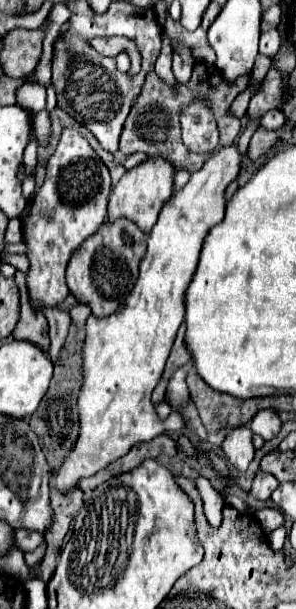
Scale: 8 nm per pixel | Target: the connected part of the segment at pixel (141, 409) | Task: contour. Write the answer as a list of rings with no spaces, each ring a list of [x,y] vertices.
[[[235,145],[221,147],[209,157],[209,161],[191,175],[189,183],[163,205],[149,233],[139,279],[125,307],[119,307],[113,315],[103,319],[89,317],[81,359],[83,387],[77,397],[79,437],[71,453],[63,457],[59,469],[51,471],[51,487],[59,493],[69,493],[83,477],[91,477],[111,461],[127,455],[131,445],[185,427],[185,419],[179,413],[173,413],[167,421],[157,417],[151,391],[163,373],[177,329],[185,317],[185,291],[197,269],[203,239],[209,229],[223,219],[225,187],[237,177],[239,169],[241,155]]]

